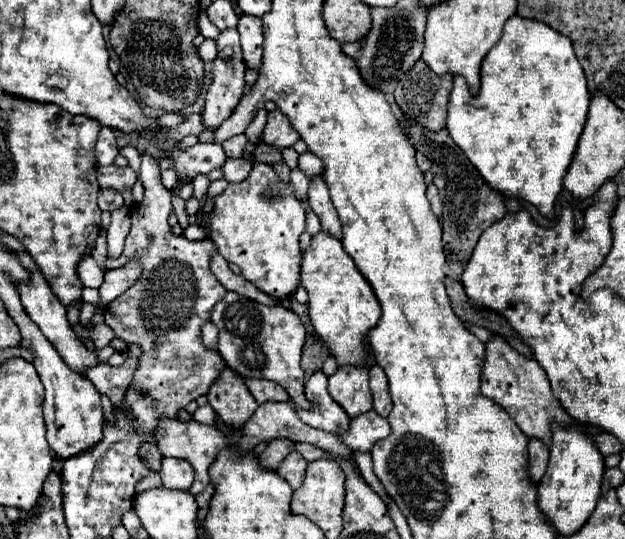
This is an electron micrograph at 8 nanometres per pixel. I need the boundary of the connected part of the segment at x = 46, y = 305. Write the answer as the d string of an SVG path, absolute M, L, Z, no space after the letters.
M38 270L32 272L30 282L28 282L28 284L22 284L22 286L18 288L18 292L20 292L20 298L22 298L24 310L28 312L28 316L32 318L32 322L36 322L36 324L40 326L42 334L56 346L58 354L64 358L64 362L66 362L72 370L84 372L88 366L98 364L96 354L90 352L90 350L78 340L78 336L72 332L72 326L70 326L70 322L68 322L68 318L66 318L66 308L60 306L60 300L56 300L56 296L54 296L54 292L50 290L48 282L44 280L44 274L42 274L42 272L38 272Z

